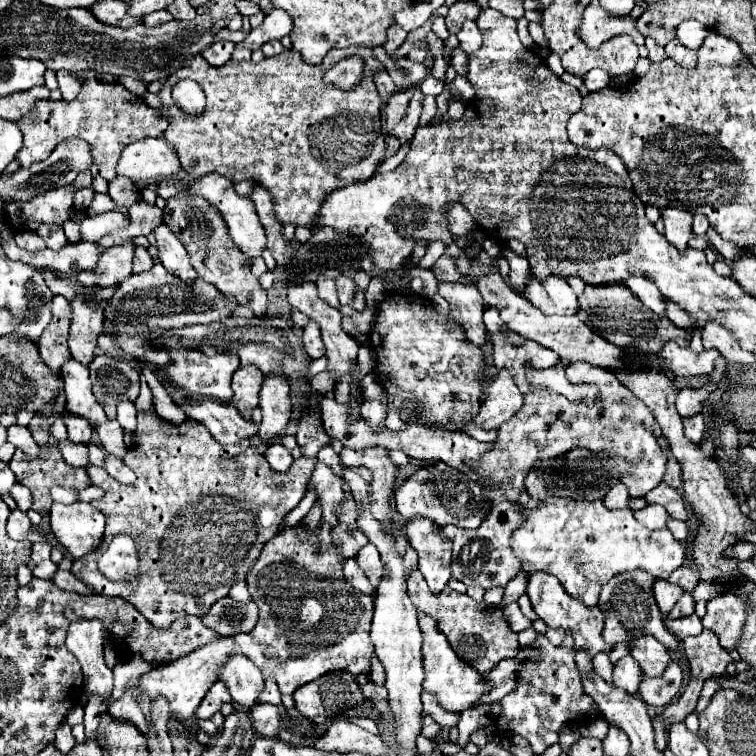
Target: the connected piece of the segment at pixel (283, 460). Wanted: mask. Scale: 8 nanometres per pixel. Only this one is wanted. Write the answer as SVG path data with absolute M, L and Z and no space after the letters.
M272 443L272 445L268 445L264 457L266 457L266 461L270 463L270 467L272 467L274 471L278 471L278 473L288 471L290 465L292 465L292 461L294 461L292 455L288 453L288 449L286 449L284 445L280 445L280 443Z

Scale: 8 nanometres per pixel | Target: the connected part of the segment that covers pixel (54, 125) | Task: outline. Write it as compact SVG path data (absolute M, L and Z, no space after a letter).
M84 81L82 91L74 101L36 101L36 117L24 117L24 121L16 121L16 125L24 137L20 153L16 155L16 161L22 167L44 161L62 139L80 137L92 145L92 159L98 165L100 175L112 181L122 149L144 137L160 137L168 127L168 119L160 117L160 113L148 107L140 97L132 97L120 83L106 85L100 81Z

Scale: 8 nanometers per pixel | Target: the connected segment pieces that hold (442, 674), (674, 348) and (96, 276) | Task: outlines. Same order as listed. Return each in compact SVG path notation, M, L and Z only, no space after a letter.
M418 613L420 631L424 635L424 655L426 655L426 677L424 677L424 689L436 693L440 705L448 711L464 711L476 705L484 693L490 693L490 683L482 679L482 675L472 669L468 663L458 659L458 655L448 645L448 639L444 633L440 633L436 621L424 613Z
M666 343L658 357L664 361L664 367L674 375L674 377L696 377L696 375L706 375L714 369L714 361L718 359L718 351L702 351L694 353L686 347L678 347L676 343Z
M132 243L110 247L104 253L100 253L98 263L92 271L78 273L78 281L84 287L92 287L92 285L110 287L114 283L120 283L132 273L132 257L134 257Z

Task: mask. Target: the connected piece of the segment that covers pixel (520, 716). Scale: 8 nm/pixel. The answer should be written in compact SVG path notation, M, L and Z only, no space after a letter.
M566 633L566 639L560 647L554 647L544 635L538 635L534 647L538 647L540 661L528 661L520 667L518 689L500 701L502 715L496 719L496 723L502 727L502 731L510 731L528 739L534 755L542 755L558 741L558 731L562 725L582 721L596 715L598 711L596 703L592 705L592 697L588 697L582 689L580 673L574 663L572 635Z

